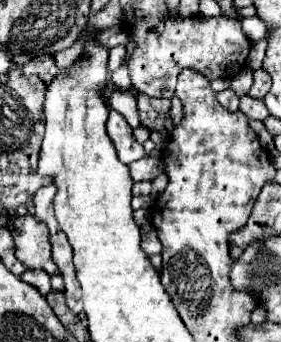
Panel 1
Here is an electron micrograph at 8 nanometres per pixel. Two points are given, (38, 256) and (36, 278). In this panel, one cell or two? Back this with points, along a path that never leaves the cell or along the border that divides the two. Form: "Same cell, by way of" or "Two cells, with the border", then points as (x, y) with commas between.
Two cells, with the border (28, 269), (44, 270), (44, 273), (49, 274), (50, 277)

